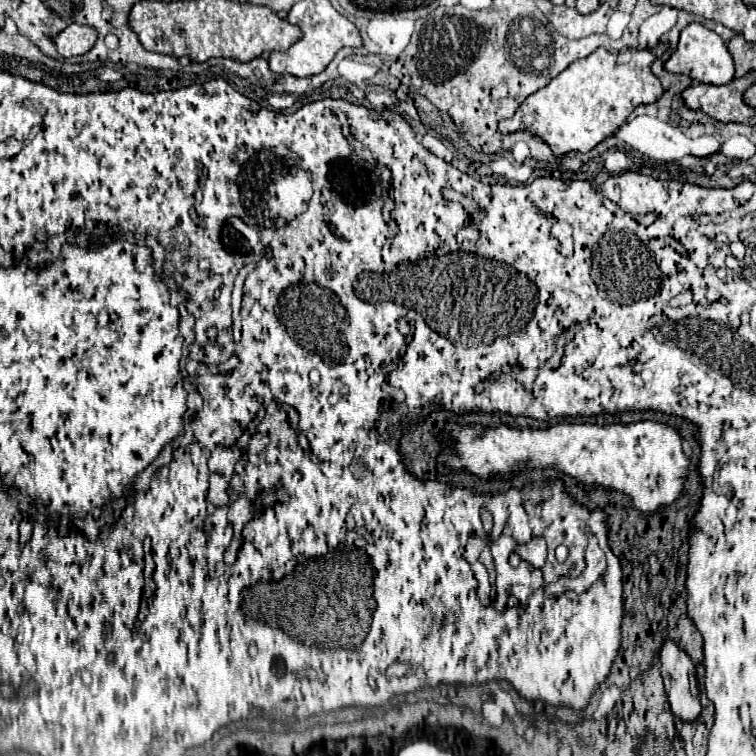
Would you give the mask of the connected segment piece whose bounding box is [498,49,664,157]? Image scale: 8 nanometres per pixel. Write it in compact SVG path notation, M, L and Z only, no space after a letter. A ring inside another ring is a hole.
M596 49L590 57L578 59L546 87L526 97L514 117L500 121L498 131L530 131L542 137L556 157L564 157L570 151L586 153L614 135L638 105L654 103L662 97L664 89L650 71L654 54L650 49L626 49L620 53Z

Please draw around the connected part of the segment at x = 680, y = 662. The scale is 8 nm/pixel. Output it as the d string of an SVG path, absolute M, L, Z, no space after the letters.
M674 641L664 643L660 659L662 659L660 671L664 677L664 689L672 713L682 721L696 721L702 715L704 707L700 699L690 693L690 675L696 675L692 659Z

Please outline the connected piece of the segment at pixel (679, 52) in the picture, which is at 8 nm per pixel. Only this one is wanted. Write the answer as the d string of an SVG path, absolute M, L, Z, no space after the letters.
M690 23L688 27L682 29L678 49L664 63L664 69L670 73L684 73L684 75L692 77L692 81L708 83L708 85L726 85L734 79L734 59L728 51L726 43L720 39L718 33L714 33L712 29L708 29L700 23Z

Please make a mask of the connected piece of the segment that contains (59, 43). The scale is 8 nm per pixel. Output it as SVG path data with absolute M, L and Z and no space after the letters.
M68 25L58 37L56 37L56 49L62 57L78 57L88 53L98 39L98 31L90 25Z

